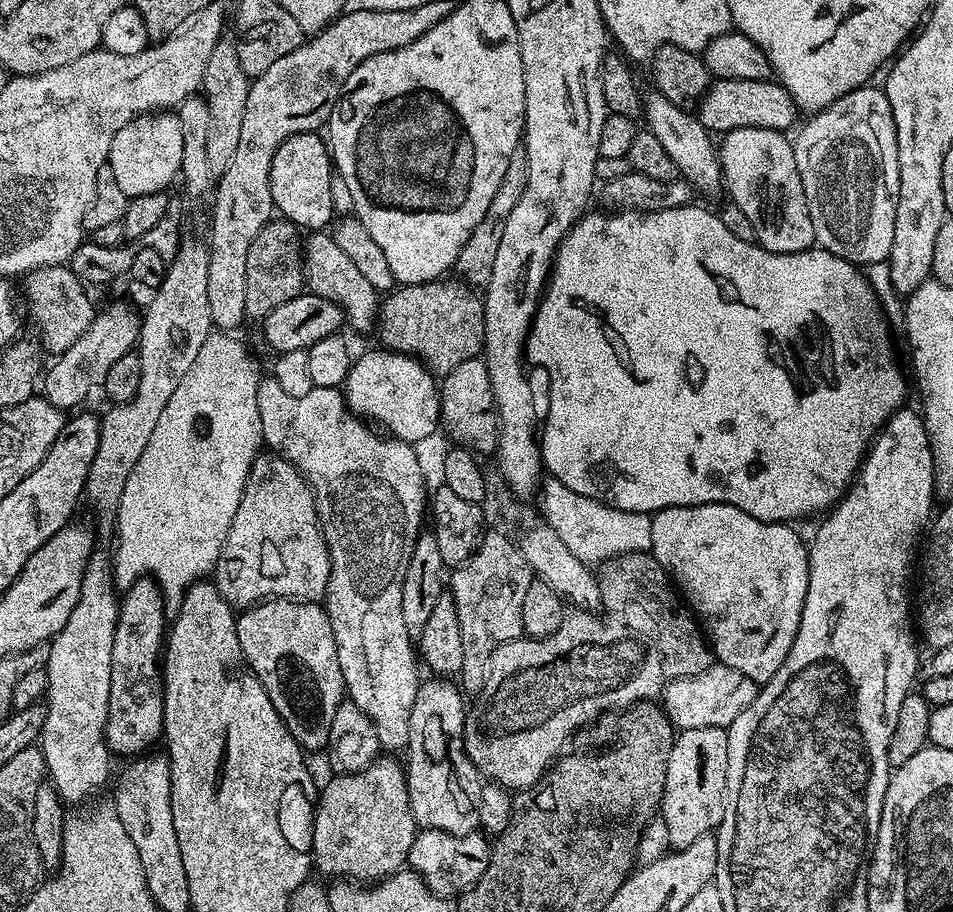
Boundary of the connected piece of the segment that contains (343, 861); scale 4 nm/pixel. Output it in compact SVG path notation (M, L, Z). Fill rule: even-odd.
M377 758L360 772L333 775L328 785L323 785L312 813L312 855L314 868L324 876L347 878L352 882L375 882L401 871L405 867L408 851L414 842L418 825L408 793L408 777L403 763Z

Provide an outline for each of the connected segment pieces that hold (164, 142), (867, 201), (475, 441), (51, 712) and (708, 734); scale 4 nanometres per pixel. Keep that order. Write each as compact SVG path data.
M157 110L133 116L112 139L106 165L114 170L118 187L131 198L163 192L168 183L179 177L182 166L182 122L172 110Z
M865 86L847 92L842 98L835 100L829 108L823 108L815 113L804 124L804 129L794 136L792 149L794 162L798 162L798 174L802 178L802 190L806 190L806 206L810 206L810 222L814 222L816 244L825 248L830 254L848 260L857 266L867 266L874 262L888 259L890 250L894 246L894 214L898 214L898 138L894 126L894 114L890 110L890 102L886 98L883 87Z
M483 359L467 360L462 366L454 366L448 376L443 377L440 389L440 419L442 428L453 436L457 445L473 453L495 453L500 437L500 425L496 418L496 403L490 386L490 374Z
M100 550L93 551L82 578L78 606L70 613L70 622L50 641L46 722L38 741L47 779L68 806L82 803L108 780L110 753L104 731L110 706L114 630L119 617L113 561L109 553L107 556Z
M698 726L698 730L685 728L675 733L658 809L659 819L666 822L668 843L673 849L690 846L690 842L702 838L702 834L720 827L728 795L727 773L728 734L725 729Z

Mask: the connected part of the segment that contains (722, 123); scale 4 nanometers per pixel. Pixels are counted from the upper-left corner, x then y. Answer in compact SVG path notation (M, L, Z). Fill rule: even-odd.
M767 78L754 81L713 79L704 92L703 98L698 101L698 115L704 129L713 134L723 134L746 126L769 128L775 132L787 133L788 127L795 122L796 116L798 117L798 109L792 100L792 95L785 90L783 84L775 79Z

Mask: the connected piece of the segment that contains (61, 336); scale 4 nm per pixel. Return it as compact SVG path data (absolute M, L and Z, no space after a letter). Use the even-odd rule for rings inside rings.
M51 264L45 268L35 268L27 273L24 280L24 300L28 303L28 316L34 327L40 331L43 351L59 354L70 350L86 330L94 322L98 311L97 305L92 305L90 297L84 293L85 281L78 279L71 267L62 264Z

